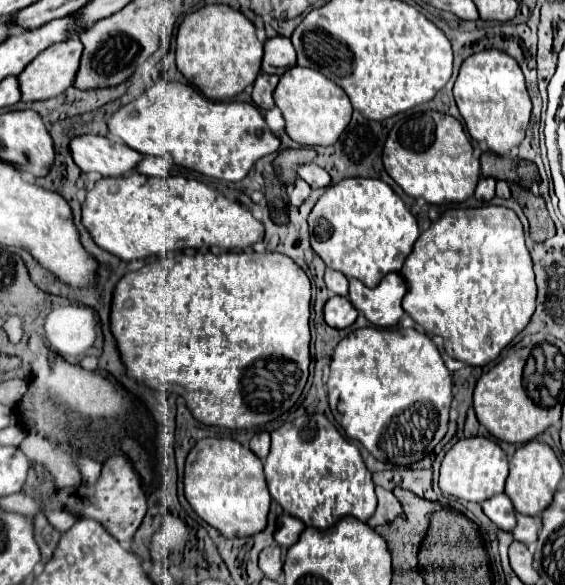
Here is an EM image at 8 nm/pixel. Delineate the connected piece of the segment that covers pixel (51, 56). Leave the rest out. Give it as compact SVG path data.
M79 39L73 41L63 41L57 45L47 47L41 51L19 75L19 85L21 85L21 101L43 101L49 97L57 97L57 93L63 93L75 83L75 75L79 69L83 45Z

